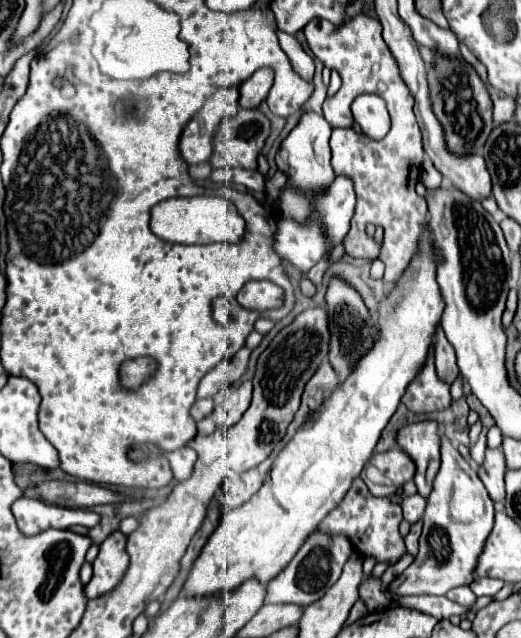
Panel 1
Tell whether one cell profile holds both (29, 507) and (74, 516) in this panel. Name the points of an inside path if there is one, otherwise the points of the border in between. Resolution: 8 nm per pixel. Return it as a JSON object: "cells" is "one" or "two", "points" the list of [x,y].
{"cells":"one","points":[[54,520],[63,522]]}

